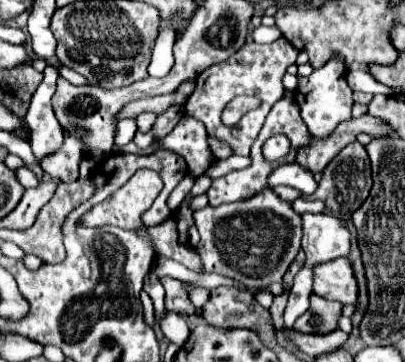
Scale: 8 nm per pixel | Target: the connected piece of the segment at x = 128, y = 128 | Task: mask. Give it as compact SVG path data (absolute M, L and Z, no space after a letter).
M125 119L117 123L117 133L115 133L115 147L123 147L133 141L133 135L137 131L135 119Z

